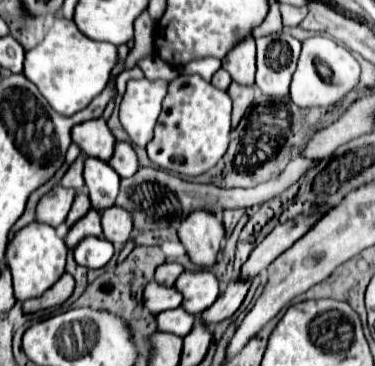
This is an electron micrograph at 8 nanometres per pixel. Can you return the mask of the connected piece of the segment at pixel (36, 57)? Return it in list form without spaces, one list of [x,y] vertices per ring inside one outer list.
[[[54,19],[44,39],[26,51],[24,75],[40,89],[50,107],[60,115],[74,115],[88,107],[88,103],[102,93],[112,69],[118,65],[118,51],[110,43],[92,41],[78,31],[70,19]]]

